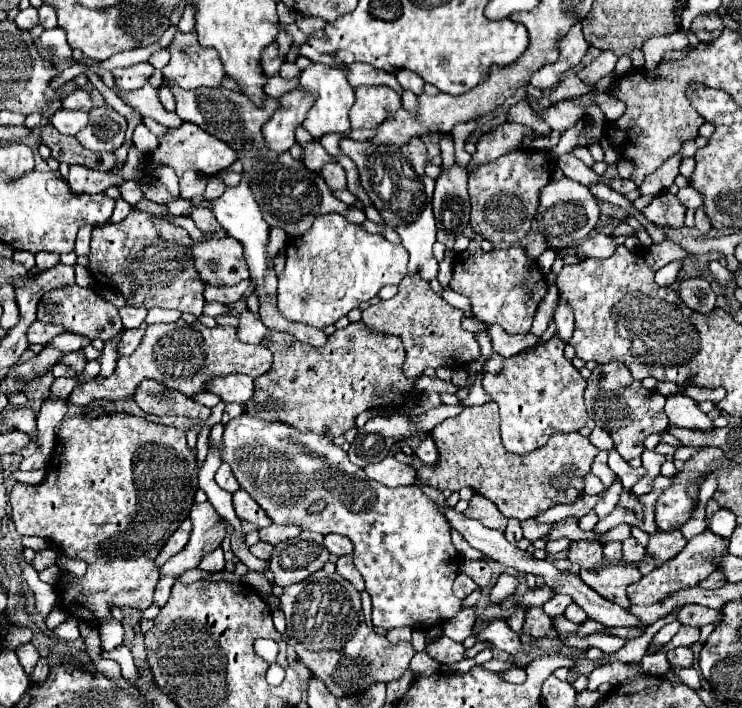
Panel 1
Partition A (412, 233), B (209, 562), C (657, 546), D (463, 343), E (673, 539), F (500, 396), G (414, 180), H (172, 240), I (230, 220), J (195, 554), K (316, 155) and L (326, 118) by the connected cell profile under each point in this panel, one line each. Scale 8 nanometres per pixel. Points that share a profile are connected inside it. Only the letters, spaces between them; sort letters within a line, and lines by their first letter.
A G
B
C E
D
F
H
I
J
K
L

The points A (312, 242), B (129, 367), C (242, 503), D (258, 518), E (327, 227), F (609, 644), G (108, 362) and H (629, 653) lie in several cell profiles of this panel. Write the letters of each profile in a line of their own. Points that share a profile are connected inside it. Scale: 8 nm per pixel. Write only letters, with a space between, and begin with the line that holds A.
A E
B
C D
F
G
H

